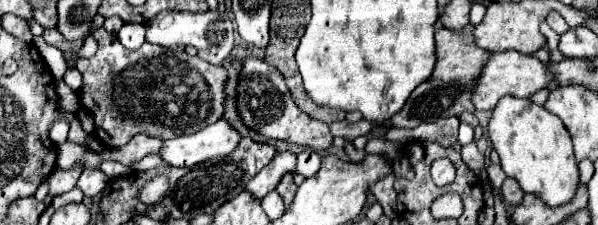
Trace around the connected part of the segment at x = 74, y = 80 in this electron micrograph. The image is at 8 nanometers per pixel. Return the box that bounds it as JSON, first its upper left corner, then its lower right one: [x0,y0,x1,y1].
[63,68,83,92]

